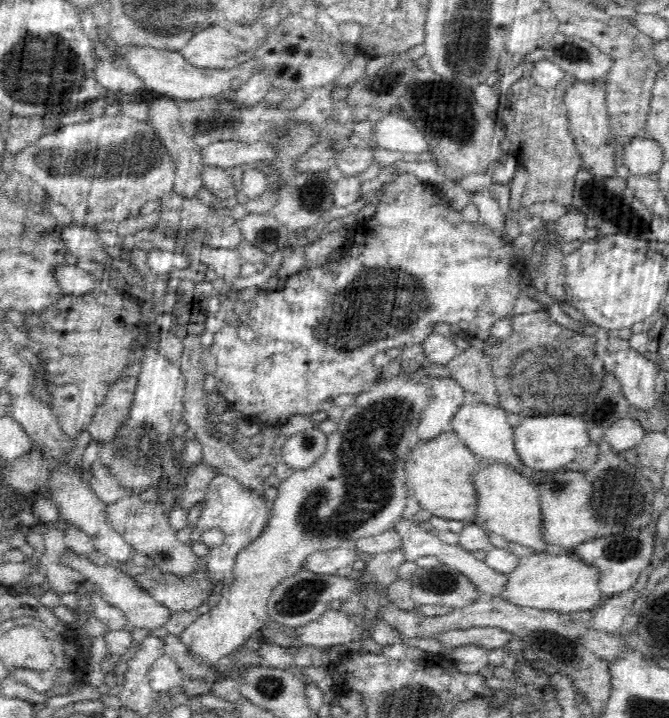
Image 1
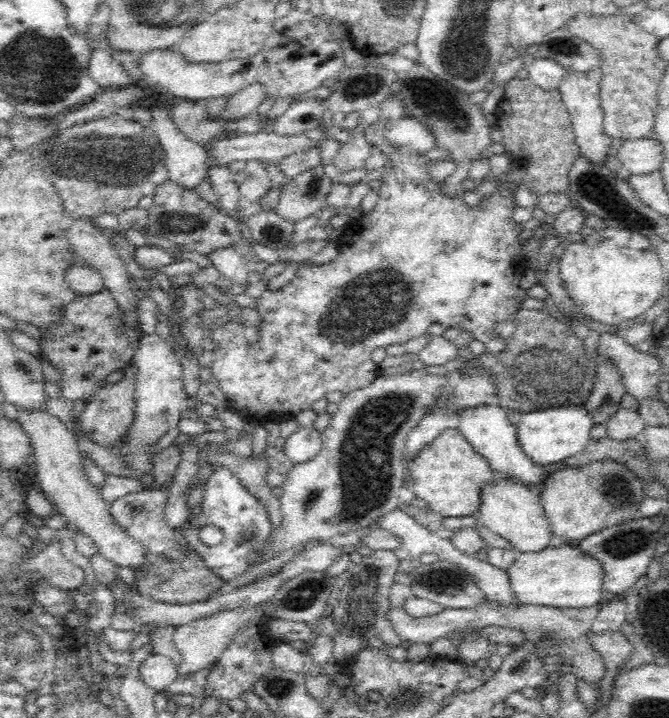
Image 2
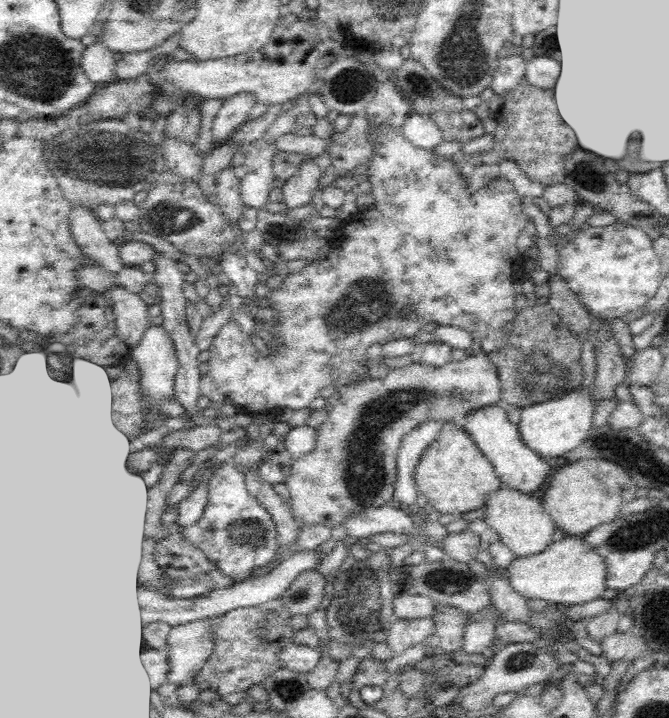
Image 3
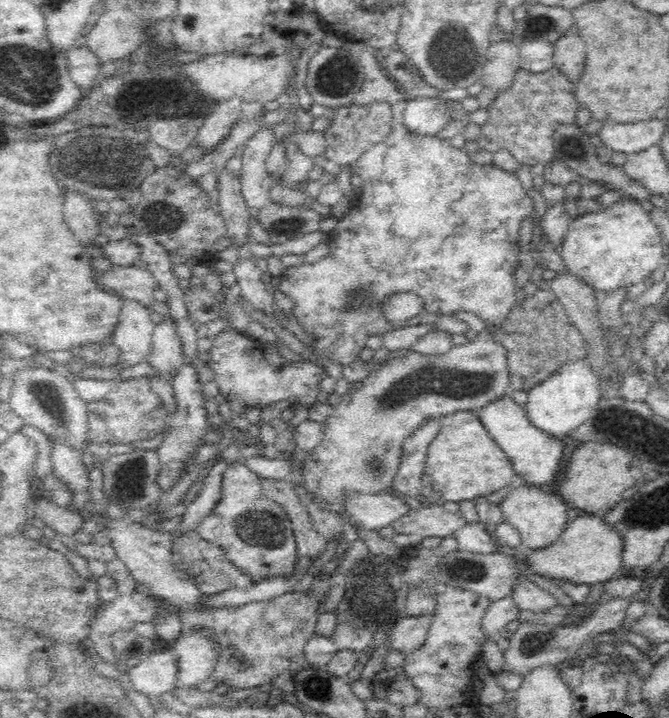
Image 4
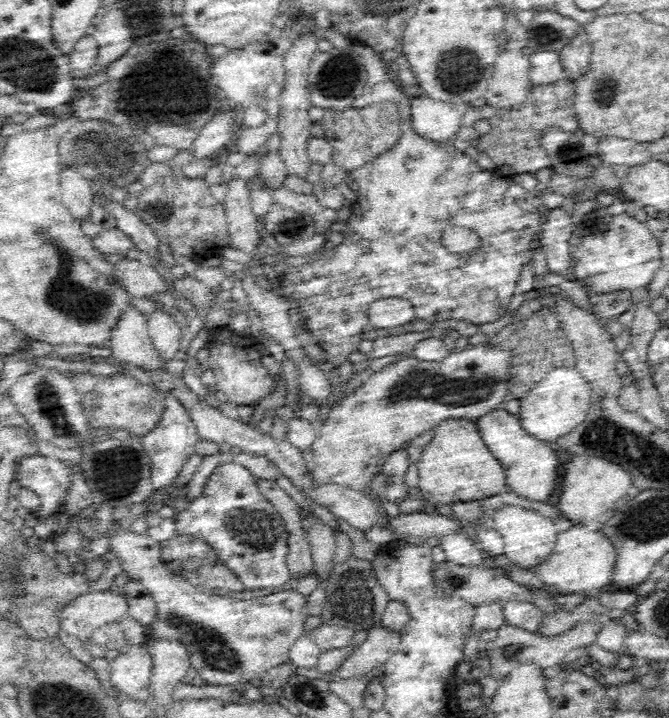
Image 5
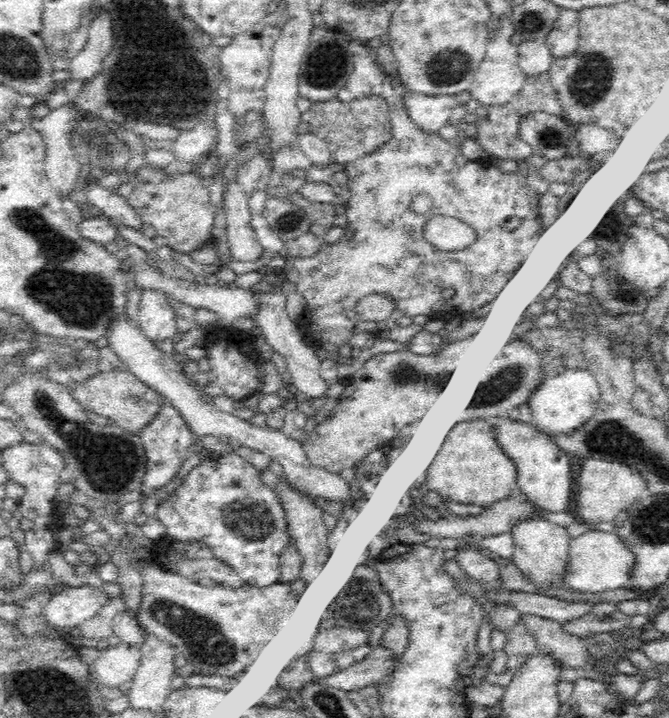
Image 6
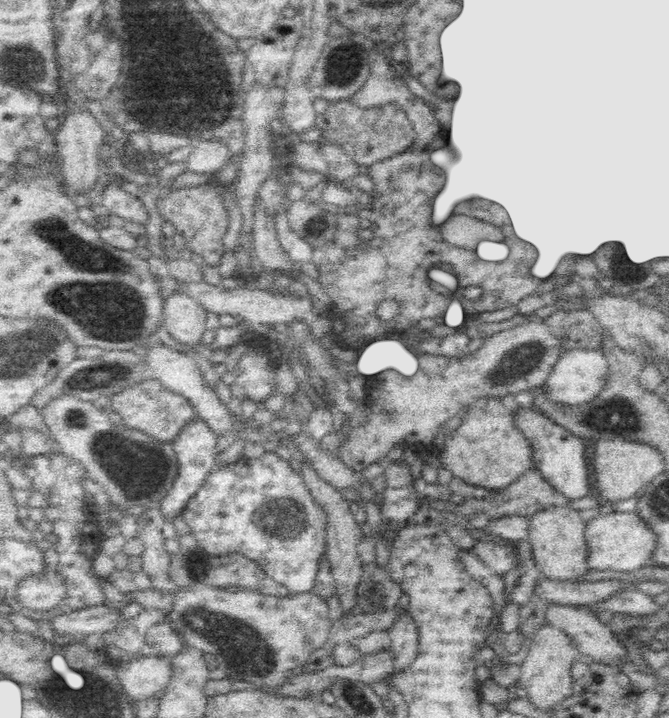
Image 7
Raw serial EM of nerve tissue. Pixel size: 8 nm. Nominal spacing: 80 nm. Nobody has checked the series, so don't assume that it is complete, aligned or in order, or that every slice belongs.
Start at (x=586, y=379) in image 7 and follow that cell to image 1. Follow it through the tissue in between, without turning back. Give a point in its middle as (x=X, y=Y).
(x=545, y=442)

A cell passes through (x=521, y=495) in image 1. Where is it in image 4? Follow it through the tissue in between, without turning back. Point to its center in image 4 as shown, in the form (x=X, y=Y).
(x=540, y=518)

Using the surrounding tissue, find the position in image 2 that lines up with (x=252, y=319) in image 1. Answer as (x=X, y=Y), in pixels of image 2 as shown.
(x=252, y=319)

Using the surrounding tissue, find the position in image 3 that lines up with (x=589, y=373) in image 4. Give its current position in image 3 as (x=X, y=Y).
(x=583, y=389)

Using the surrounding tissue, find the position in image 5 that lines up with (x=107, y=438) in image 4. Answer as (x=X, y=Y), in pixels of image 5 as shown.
(x=99, y=433)

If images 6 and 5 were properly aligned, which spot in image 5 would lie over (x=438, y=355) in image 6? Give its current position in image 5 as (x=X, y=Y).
(x=447, y=362)

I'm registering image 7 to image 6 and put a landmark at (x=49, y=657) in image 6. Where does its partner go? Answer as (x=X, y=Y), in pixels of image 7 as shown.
(x=86, y=670)

